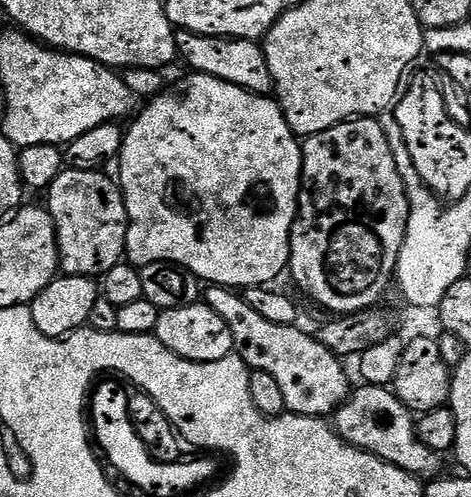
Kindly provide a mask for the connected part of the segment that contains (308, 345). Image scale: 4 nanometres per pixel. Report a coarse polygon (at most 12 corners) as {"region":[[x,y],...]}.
{"region":[[241,292],[204,304],[234,353],[276,379],[287,410],[329,418],[352,392],[343,358],[298,325],[264,319]]}

